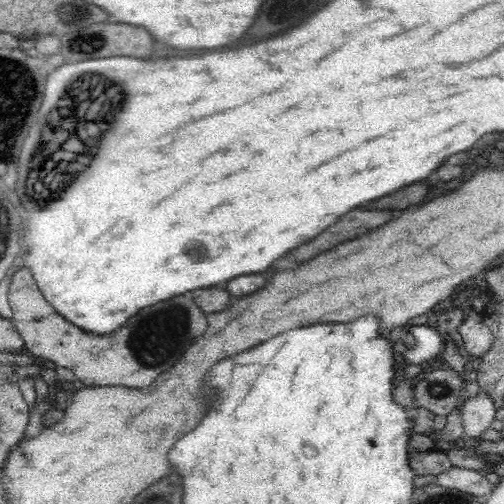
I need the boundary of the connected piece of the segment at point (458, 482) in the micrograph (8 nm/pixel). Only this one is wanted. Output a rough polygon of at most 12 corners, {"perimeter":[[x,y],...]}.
{"perimeter":[[456,467],[441,471],[434,484],[474,497],[495,488],[484,472]]}

